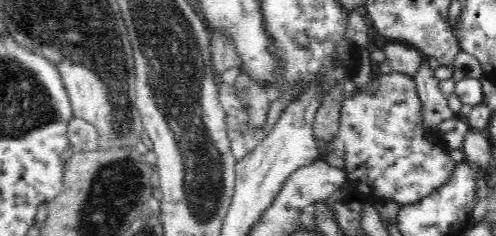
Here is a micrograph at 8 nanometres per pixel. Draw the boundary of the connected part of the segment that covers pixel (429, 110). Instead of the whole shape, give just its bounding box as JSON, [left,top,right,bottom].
[413,61,456,133]

